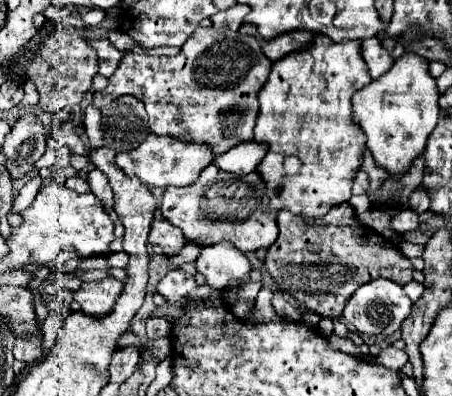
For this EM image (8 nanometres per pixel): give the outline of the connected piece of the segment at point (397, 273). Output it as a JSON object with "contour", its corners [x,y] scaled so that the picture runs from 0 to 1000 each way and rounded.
{"contour":[[[774,513],[739,518],[704,553],[650,543],[646,533],[624,528],[615,538],[615,573],[619,593],[588,639],[584,679],[619,735],[650,750],[673,780],[712,801],[752,801],[779,740],[836,699],[858,699],[885,720],[912,710],[916,674],[907,654],[885,639],[881,619],[801,568]]]}

